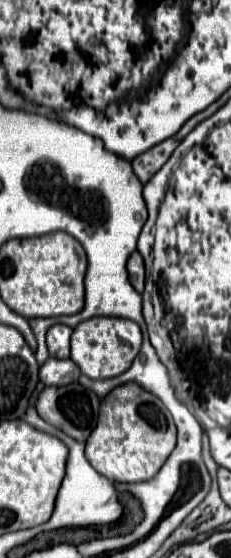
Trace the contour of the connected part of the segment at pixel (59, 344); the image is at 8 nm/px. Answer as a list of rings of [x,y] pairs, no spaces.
[[[56,324],[46,334],[46,344],[52,358],[70,358],[70,336],[72,328],[64,324]]]

